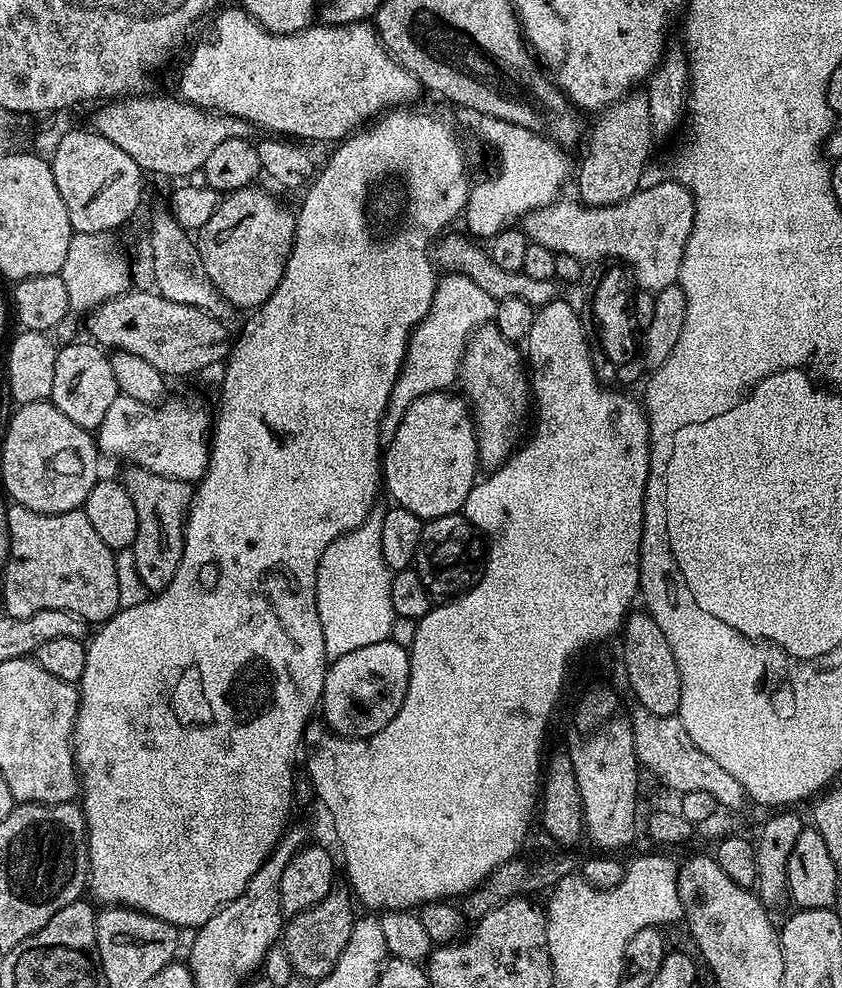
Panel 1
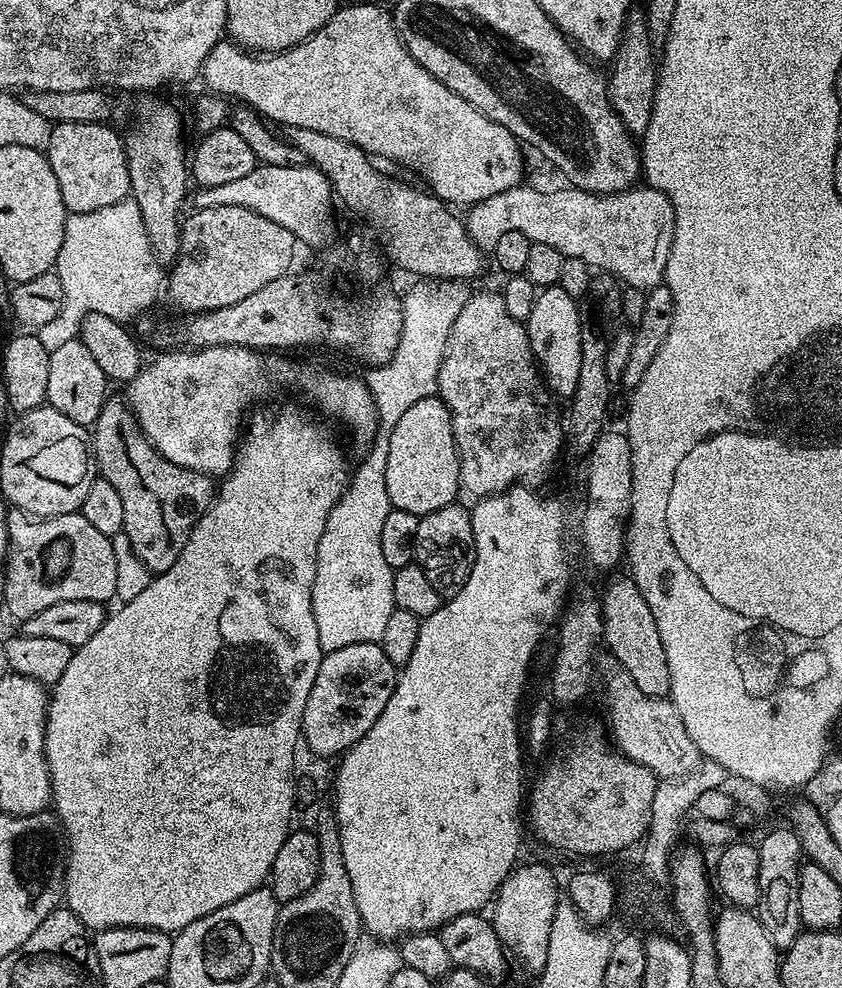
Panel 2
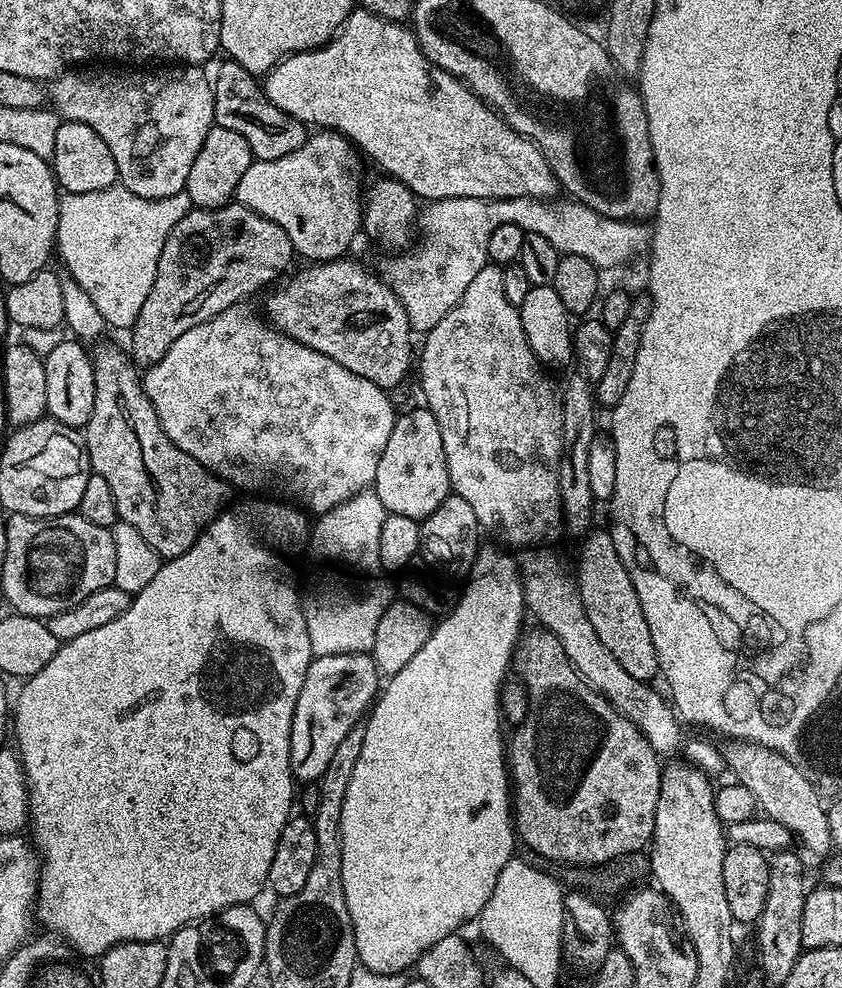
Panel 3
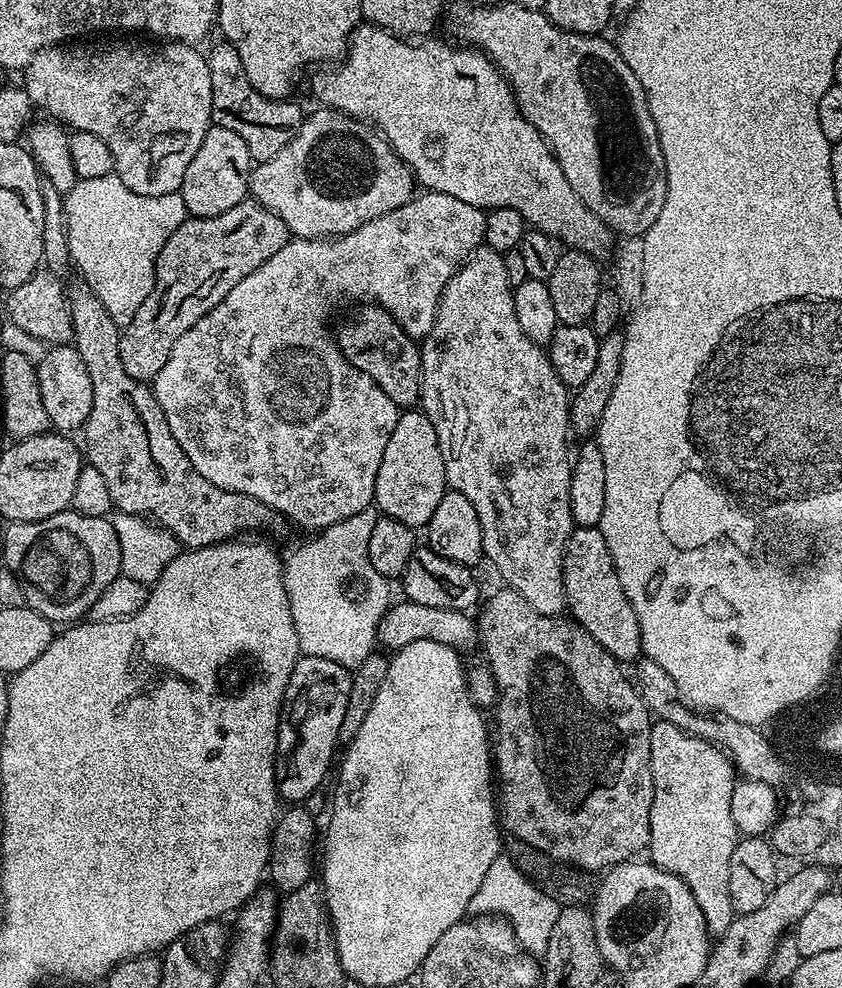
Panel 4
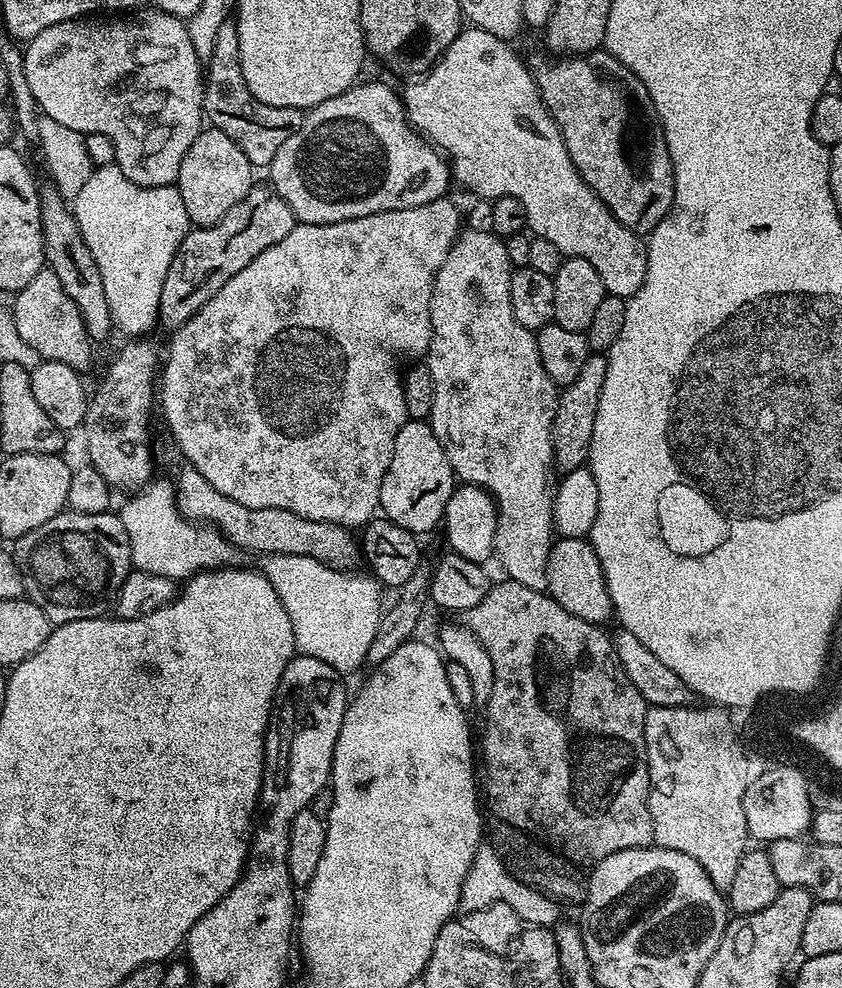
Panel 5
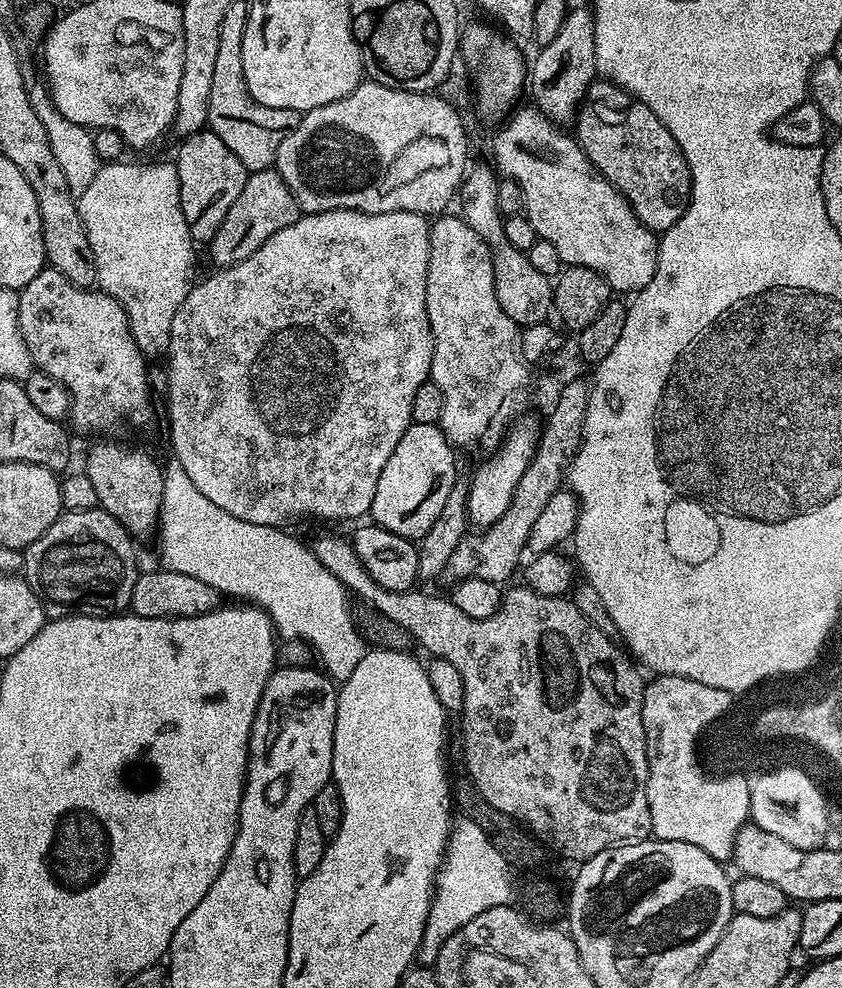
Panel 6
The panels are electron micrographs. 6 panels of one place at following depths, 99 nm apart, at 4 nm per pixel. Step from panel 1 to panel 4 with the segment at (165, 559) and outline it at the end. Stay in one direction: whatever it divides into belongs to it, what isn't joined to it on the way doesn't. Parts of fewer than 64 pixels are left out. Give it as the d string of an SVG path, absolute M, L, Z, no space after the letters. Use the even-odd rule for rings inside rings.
M80 282L73 288L71 285L66 295L72 319L71 343L78 354L82 354L82 363L90 373L90 386L94 386L94 406L90 406L90 418L82 429L83 447L86 449L87 463L98 470L98 474L102 474L106 487L110 490L113 509L116 512L143 516L163 526L188 550L208 548L212 544L222 544L245 534L256 534L259 533L256 532L259 528L269 528L272 532L282 531L286 525L285 517L273 508L268 508L266 502L258 502L258 498L250 498L246 494L222 490L222 486L206 482L206 478L194 470L190 458L186 458L182 446L178 446L178 438L170 434L170 422L166 422L166 414L162 414L162 406L158 406L151 387L145 381L135 380L126 374L120 349L121 325L114 322L110 310L106 310L106 306L92 293L87 283Z

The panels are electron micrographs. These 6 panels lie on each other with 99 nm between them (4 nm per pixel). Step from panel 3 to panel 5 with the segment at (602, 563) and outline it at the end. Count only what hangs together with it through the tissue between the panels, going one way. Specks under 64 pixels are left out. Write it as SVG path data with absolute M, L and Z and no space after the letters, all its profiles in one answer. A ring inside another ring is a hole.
M575 535L553 543L546 562L546 591L554 602L558 602L558 606L562 606L562 610L591 624L607 625L607 620L611 621L614 613L610 590L606 590L606 578L602 574L602 562L598 562L591 539Z

